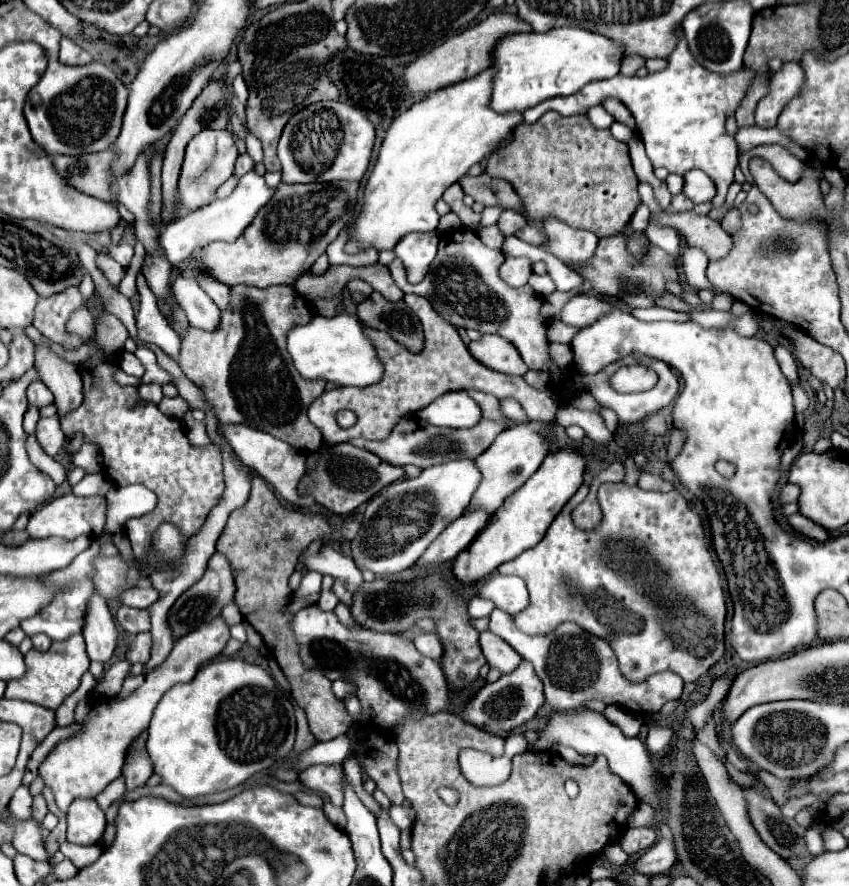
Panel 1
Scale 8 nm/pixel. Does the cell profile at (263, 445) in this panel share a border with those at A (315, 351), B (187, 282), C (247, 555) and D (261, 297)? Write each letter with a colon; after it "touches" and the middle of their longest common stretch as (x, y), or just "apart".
A: apart
B: apart
C: touches (270, 485)
D: touches (268, 433)

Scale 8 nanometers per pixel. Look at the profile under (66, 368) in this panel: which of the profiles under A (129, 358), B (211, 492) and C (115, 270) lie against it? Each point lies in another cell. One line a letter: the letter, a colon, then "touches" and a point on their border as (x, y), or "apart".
A: apart
B: touches (82, 393)
C: apart

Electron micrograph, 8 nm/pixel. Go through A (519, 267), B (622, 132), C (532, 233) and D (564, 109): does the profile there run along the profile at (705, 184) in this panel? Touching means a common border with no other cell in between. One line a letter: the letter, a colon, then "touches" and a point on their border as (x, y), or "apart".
A: apart
B: apart
C: apart
D: touches (708, 175)

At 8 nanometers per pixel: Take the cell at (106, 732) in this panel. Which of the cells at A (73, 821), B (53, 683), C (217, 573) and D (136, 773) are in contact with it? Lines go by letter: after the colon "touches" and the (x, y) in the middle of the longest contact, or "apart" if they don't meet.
A: touches (80, 797)
B: apart
C: touches (199, 626)
D: touches (126, 754)

